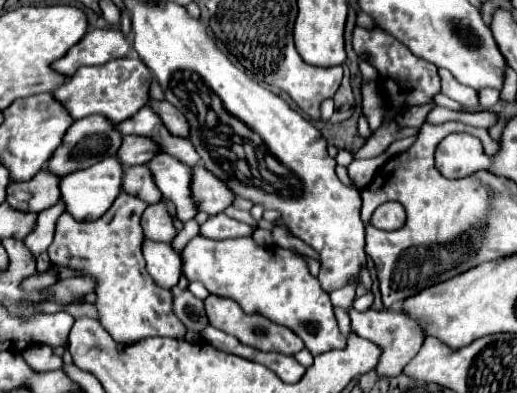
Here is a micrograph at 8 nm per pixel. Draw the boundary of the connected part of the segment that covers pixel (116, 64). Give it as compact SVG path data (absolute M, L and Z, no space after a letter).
M122 57L108 61L100 67L80 67L64 85L54 91L54 95L56 99L60 99L60 103L64 103L66 111L72 115L74 121L90 115L102 115L116 125L144 107L150 81L152 73L140 59Z

